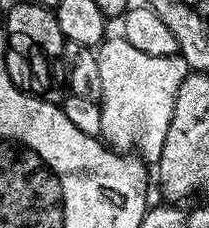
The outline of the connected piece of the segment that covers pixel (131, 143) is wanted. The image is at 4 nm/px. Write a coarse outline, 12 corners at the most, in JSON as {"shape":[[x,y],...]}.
{"shape":[[118,34],[96,51],[101,139],[157,165],[180,55],[143,54]]}

